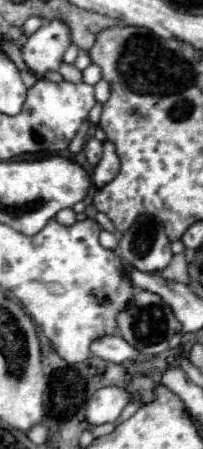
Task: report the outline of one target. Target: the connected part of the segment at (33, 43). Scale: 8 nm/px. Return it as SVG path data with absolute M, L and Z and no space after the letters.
M44 21L42 27L26 39L22 57L36 77L42 77L46 71L58 71L62 55L70 47L68 31L62 21Z

